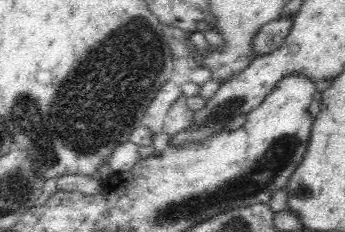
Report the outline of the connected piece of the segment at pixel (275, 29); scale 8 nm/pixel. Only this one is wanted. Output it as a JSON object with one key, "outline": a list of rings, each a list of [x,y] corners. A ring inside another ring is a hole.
{"outline":[[[292,16],[280,17],[268,21],[254,36],[252,36],[252,50],[259,55],[268,54],[282,46],[288,32],[292,29]]]}

